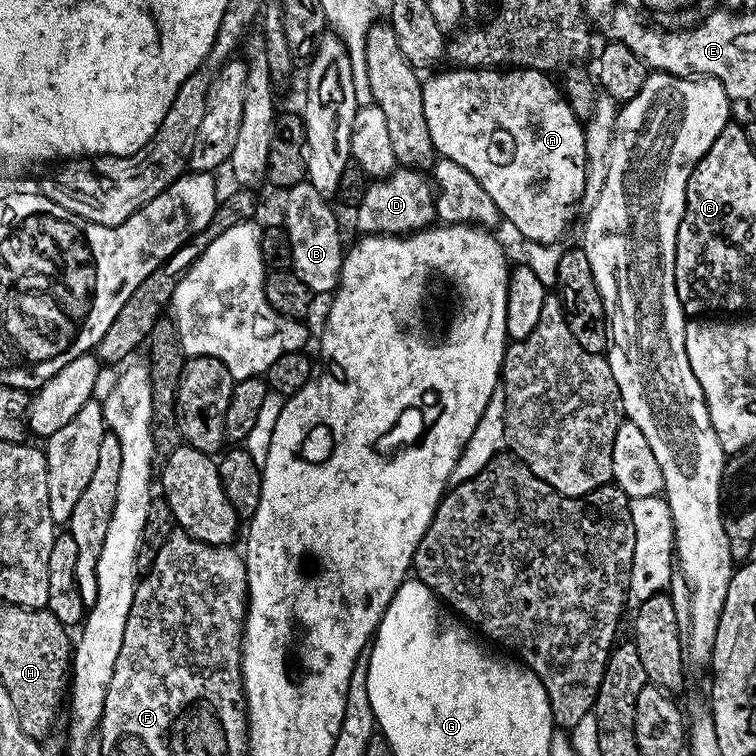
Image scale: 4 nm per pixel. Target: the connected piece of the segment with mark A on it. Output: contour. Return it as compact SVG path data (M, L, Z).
M459 66L451 69L453 72L440 72L437 76L432 76L423 81L422 90L422 110L426 110L426 126L430 126L430 138L433 149L443 159L450 162L458 162L462 170L474 174L476 181L494 198L494 206L498 206L501 217L505 221L509 220L522 235L525 241L533 244L547 244L549 246L557 243L556 239L567 230L572 224L572 219L576 216L576 203L585 199L584 187L588 177L588 159L586 158L586 138L584 137L585 125L581 117L574 114L574 110L568 104L567 99L556 84L551 75L546 72L539 72L533 68L509 68L501 70L499 68L462 68Z

